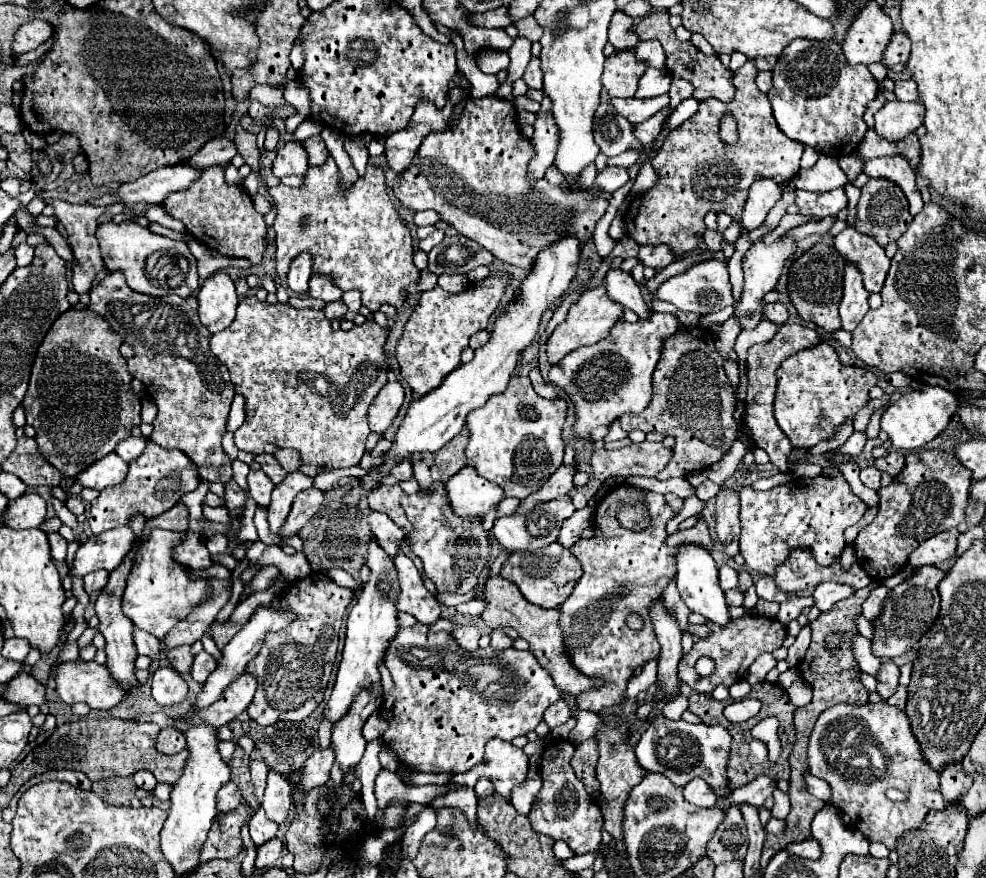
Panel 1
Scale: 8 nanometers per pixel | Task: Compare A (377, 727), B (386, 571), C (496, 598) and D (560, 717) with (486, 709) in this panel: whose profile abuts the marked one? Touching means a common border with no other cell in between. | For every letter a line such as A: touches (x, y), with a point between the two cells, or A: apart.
A: touches (385, 720)
B: touches (388, 644)
C: touches (546, 671)
D: touches (548, 706)

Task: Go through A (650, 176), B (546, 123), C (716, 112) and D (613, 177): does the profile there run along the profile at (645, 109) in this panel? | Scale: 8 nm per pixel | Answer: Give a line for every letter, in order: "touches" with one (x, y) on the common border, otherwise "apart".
A: apart
B: apart
C: apart
D: apart

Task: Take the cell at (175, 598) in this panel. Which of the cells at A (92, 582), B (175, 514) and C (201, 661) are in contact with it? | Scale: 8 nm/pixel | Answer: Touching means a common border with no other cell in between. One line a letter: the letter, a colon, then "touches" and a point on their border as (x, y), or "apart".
A: apart
B: touches (162, 529)
C: apart

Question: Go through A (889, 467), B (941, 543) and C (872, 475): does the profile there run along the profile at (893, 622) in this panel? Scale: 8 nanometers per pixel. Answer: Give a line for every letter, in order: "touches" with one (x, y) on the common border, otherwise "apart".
A: apart
B: touches (926, 565)
C: apart

